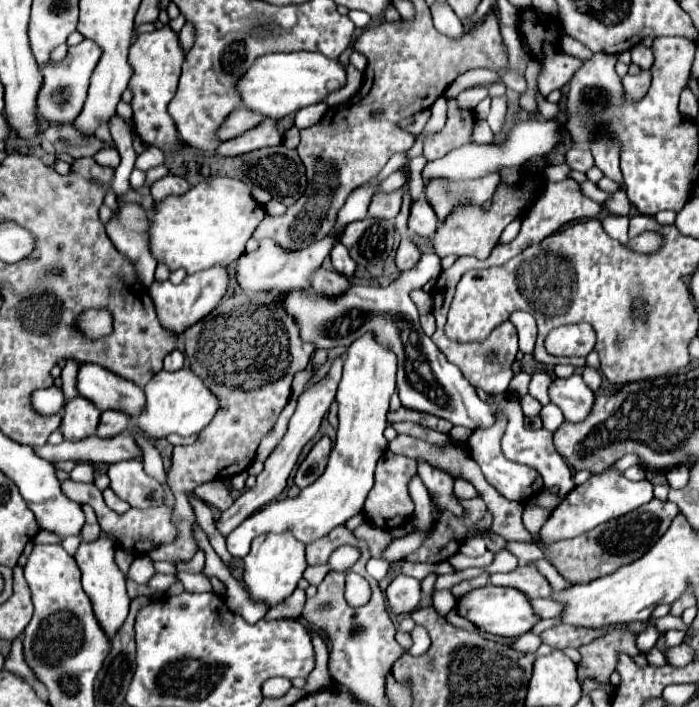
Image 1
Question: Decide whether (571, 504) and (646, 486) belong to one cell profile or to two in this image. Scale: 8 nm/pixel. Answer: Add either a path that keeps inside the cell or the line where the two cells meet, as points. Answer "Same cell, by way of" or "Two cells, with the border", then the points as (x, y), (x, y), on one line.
Same cell, by way of (587, 497), (613, 496)

